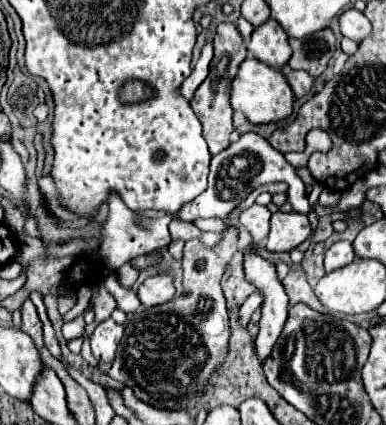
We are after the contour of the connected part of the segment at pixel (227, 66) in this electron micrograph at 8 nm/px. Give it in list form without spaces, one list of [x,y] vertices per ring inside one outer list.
[[[230,22],[218,24],[216,36],[214,36],[214,58],[210,62],[210,74],[200,84],[200,88],[196,90],[194,98],[190,100],[192,110],[196,112],[198,120],[202,122],[204,140],[208,142],[208,148],[210,148],[212,154],[222,152],[230,144],[230,134],[234,130],[232,108],[230,108],[230,84],[232,84],[232,80],[236,76],[236,70],[238,70],[238,66],[244,58],[246,58],[246,42],[244,42],[242,34],[238,32],[238,28]]]

